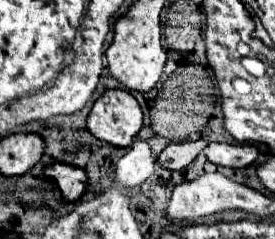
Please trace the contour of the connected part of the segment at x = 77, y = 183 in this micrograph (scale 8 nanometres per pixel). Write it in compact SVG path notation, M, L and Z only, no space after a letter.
M55 162L45 168L45 176L51 182L55 182L55 186L61 190L61 194L69 202L77 202L87 190L87 174L79 166Z

